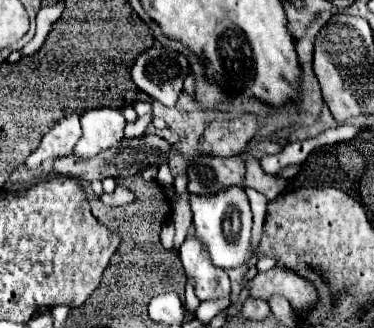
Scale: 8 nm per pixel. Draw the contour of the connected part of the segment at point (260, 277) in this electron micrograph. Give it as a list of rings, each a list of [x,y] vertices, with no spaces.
[[[286,268],[258,272],[256,278],[250,282],[250,296],[268,300],[272,294],[282,294],[284,298],[288,298],[296,312],[310,310],[318,300],[314,286]]]

